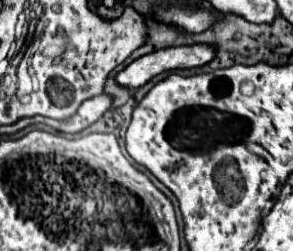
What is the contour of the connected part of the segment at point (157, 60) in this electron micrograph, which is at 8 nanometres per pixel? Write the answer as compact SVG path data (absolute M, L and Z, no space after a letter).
M182 45L182 47L160 49L160 51L154 51L150 55L144 55L132 61L126 69L122 69L114 77L114 81L134 91L164 71L202 67L212 57L214 57L214 49L210 45L190 45L190 47Z

